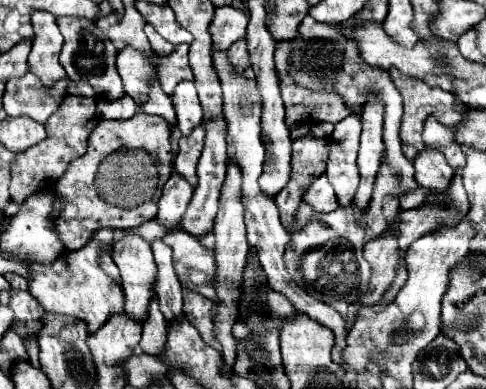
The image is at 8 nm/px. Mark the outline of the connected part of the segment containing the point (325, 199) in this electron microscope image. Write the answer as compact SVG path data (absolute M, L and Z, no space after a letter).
M322 175L320 179L316 179L304 193L302 197L308 205L312 205L316 211L336 211L340 205L338 205L338 199L336 199L336 193L332 189L332 185L328 183L326 175Z

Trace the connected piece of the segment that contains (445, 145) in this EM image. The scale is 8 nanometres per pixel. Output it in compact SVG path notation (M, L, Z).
M428 117L424 131L422 131L422 139L426 147L436 147L436 151L440 151L446 157L446 163L452 169L460 169L464 167L464 153L460 149L460 145L454 141L452 137L454 129L442 125L438 119Z

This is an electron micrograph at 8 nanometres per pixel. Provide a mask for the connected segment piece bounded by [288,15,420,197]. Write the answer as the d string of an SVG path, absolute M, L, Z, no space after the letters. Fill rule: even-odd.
M306 15L300 23L298 37L292 39L292 51L288 57L288 73L296 83L308 89L320 91L334 91L338 93L346 107L352 107L354 113L360 113L360 107L368 101L368 91L380 91L380 99L384 99L386 117L384 117L384 143L388 163L396 167L396 175L400 175L400 197L416 191L420 185L414 181L412 163L402 155L402 141L400 141L400 121L402 121L402 97L400 91L392 85L390 75L380 71L380 67L368 67L364 59L360 59L360 51L356 51L356 43L352 39L344 39L340 27L344 23L316 23L310 15Z

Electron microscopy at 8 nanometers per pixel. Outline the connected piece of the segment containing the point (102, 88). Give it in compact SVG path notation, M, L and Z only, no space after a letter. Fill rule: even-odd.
M58 17L56 23L64 37L60 63L66 69L70 81L90 83L96 91L96 97L100 99L120 99L120 95L124 95L124 87L116 71L116 49L108 39L104 39L104 33L96 27L96 23L90 19L74 19L74 17Z

